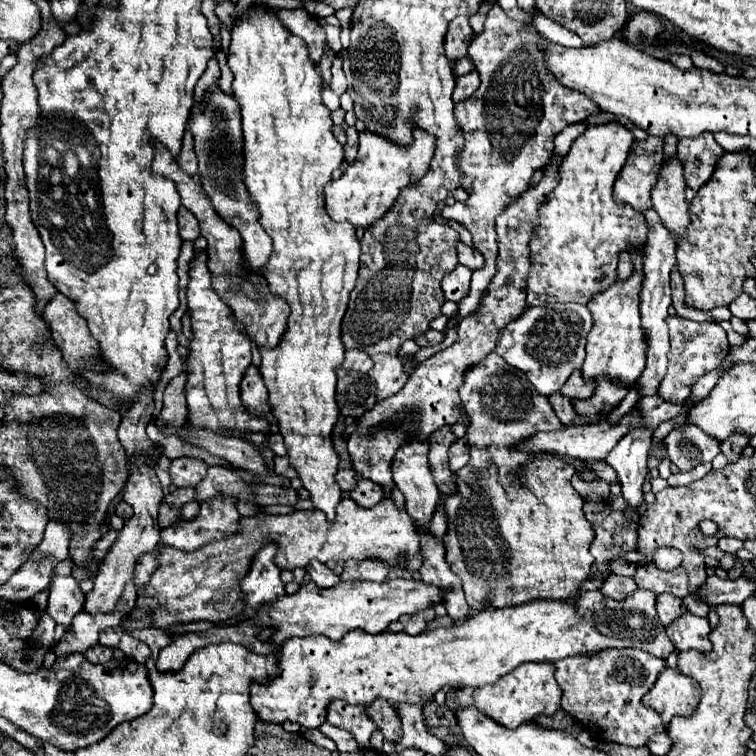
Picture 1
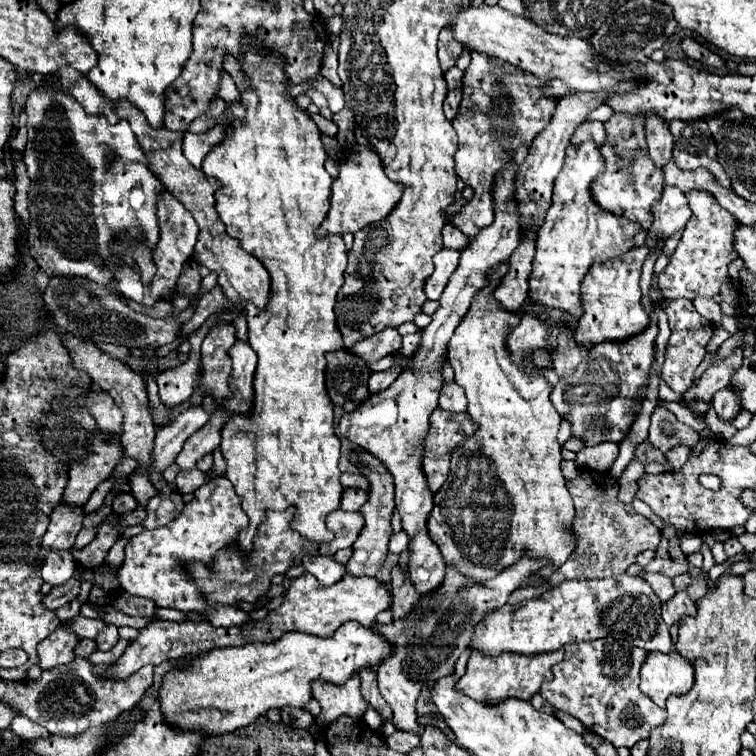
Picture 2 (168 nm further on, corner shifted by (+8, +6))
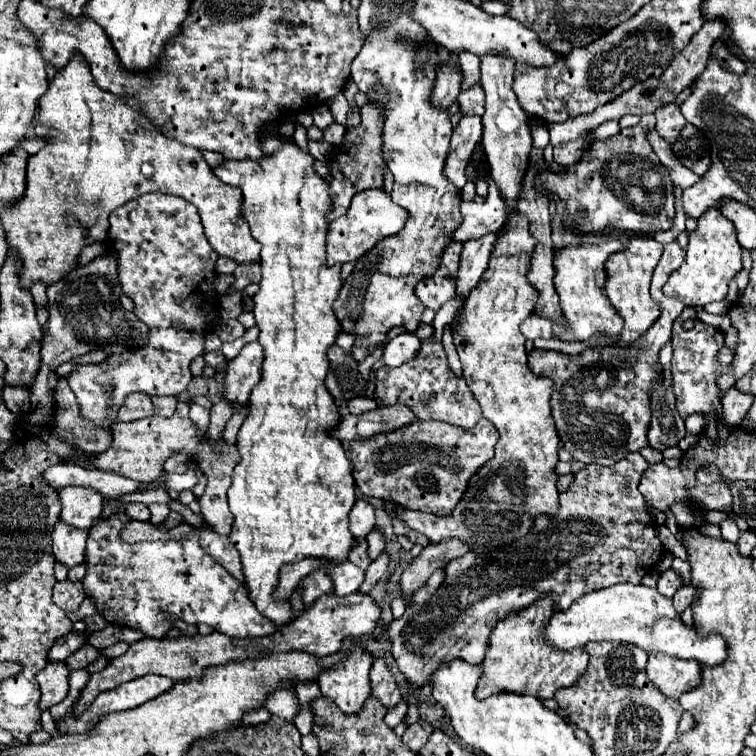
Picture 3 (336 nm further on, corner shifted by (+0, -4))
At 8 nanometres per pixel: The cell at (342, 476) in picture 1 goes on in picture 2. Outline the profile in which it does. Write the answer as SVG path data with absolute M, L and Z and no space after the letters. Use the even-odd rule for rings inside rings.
M356 472L356 474L342 474L342 486L344 488L348 488L348 486L356 486L356 488L362 488L362 490L370 490L370 484L368 484L368 480L366 480L366 476L362 476L360 472Z

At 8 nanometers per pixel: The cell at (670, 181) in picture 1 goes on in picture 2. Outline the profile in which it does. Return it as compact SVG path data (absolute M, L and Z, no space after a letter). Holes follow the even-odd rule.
M652 114L644 122L644 134L646 134L648 150L650 150L650 156L652 156L654 164L658 168L664 168L664 164L668 160L672 160L672 146L674 146L674 138L670 134L668 122L664 122L662 118Z

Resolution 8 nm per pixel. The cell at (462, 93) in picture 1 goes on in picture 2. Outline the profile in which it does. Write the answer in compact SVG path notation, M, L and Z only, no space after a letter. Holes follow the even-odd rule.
M452 90L452 92L448 92L446 102L444 102L444 114L448 116L450 122L452 122L452 120L456 118L456 114L458 114L460 100L462 100L462 90Z

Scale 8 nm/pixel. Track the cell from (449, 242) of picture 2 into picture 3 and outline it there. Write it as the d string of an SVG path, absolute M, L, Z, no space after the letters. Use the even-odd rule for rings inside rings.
M490 178L490 188L484 204L476 202L464 202L460 212L462 212L462 226L454 232L454 238L458 242L468 242L472 238L480 238L488 230L498 230L500 222L506 220L506 210L504 202L500 198L500 192L496 184Z

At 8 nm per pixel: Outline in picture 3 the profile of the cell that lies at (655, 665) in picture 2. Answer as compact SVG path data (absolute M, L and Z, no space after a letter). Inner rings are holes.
M650 654L646 666L650 682L668 698L680 698L680 694L700 686L702 668L696 660L680 660L666 654Z

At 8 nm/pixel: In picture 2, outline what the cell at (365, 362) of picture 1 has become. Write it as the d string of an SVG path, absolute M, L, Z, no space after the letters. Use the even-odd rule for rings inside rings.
M384 328L380 334L374 334L366 340L360 340L350 350L370 362L376 362L388 354L396 354L402 346L402 336L396 328Z

